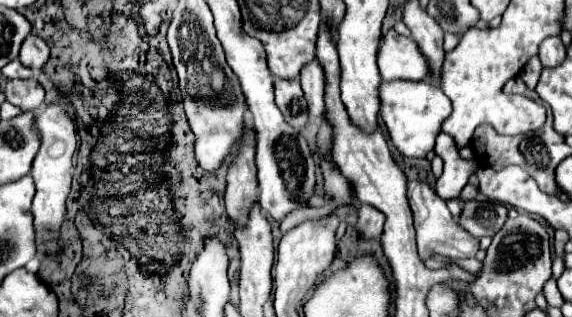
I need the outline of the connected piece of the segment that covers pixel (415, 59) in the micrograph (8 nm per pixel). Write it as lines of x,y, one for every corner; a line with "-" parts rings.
390,30
382,36
378,50
378,68
386,82
390,80
428,80
430,66
412,38

